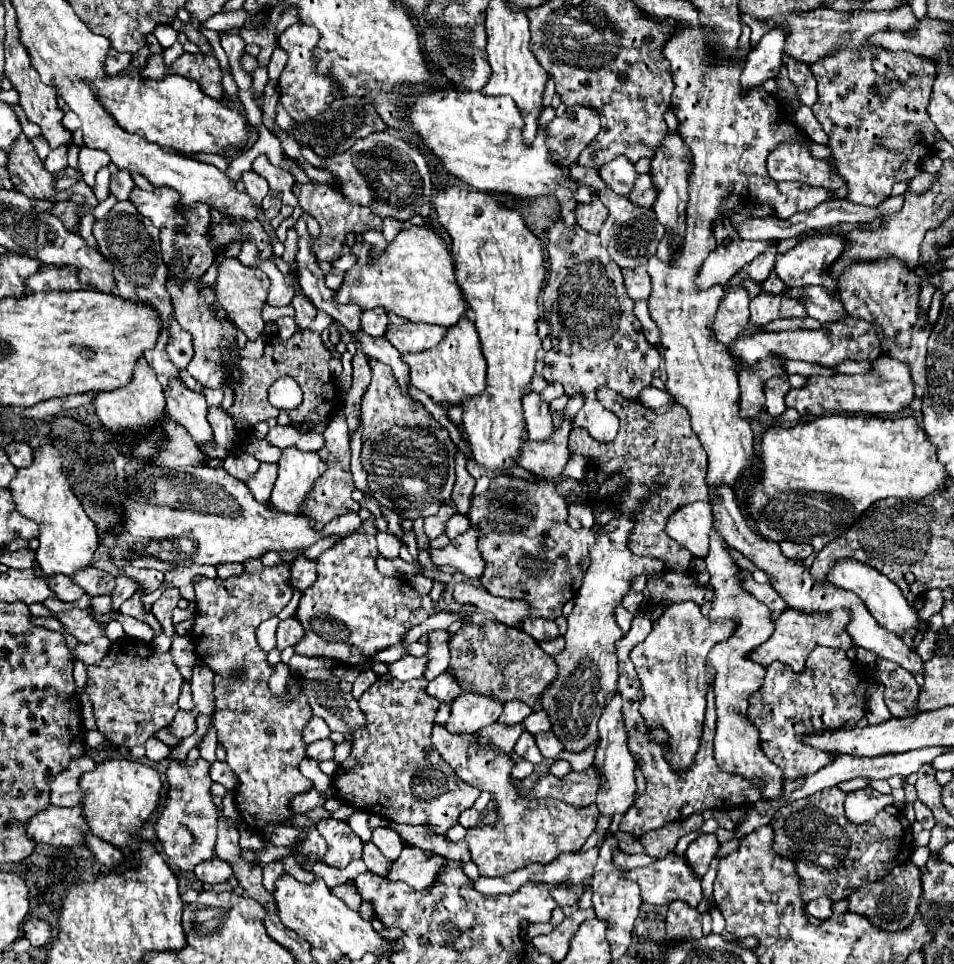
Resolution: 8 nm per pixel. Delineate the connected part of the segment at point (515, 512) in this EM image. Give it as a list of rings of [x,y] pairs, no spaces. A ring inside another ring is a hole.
[[[496,476],[486,494],[472,498],[468,518],[470,526],[480,526],[482,530],[482,542],[478,544],[486,558],[486,570],[480,580],[484,588],[492,596],[526,600],[534,610],[530,618],[542,616],[556,620],[561,616],[562,607],[582,585],[590,564],[590,546],[596,544],[596,532],[602,526],[595,524],[590,530],[572,530],[566,522],[568,504],[556,494],[554,484],[510,476]]]

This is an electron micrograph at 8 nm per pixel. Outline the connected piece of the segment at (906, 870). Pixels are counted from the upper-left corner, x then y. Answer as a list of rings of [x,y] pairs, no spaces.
[[[906,862],[898,868],[894,868],[890,872],[890,876],[872,882],[870,886],[862,886],[862,890],[856,890],[854,894],[848,896],[848,904],[850,904],[850,912],[858,912],[864,914],[866,918],[870,918],[870,922],[886,932],[896,932],[900,928],[906,928],[914,914],[916,914],[916,906],[920,902],[922,896],[922,872],[916,864]]]

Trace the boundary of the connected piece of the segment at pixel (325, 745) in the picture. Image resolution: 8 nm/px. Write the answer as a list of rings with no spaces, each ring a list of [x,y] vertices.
[[[326,738],[326,740],[318,740],[318,742],[310,744],[308,750],[306,750],[306,754],[308,754],[310,758],[318,760],[318,762],[322,762],[322,760],[332,760],[332,758],[334,758],[334,748],[336,748],[336,742],[330,740],[330,738]]]

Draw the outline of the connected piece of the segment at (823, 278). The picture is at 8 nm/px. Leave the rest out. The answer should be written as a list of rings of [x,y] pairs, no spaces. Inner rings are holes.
[[[842,236],[810,238],[796,244],[786,254],[778,254],[774,270],[788,288],[820,285],[830,294],[836,289],[837,283],[826,272],[828,266],[842,254],[842,250]]]

